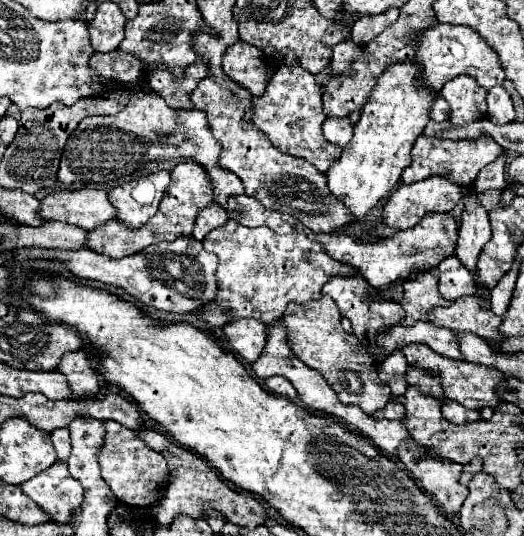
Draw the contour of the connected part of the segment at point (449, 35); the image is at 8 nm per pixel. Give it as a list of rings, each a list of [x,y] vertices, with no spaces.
[[[434,22],[432,26],[410,34],[410,42],[416,42],[414,62],[418,68],[422,68],[422,76],[418,76],[416,84],[420,86],[426,84],[430,92],[440,92],[448,80],[460,74],[472,76],[486,90],[504,82],[504,70],[498,62],[496,52],[468,26],[452,26],[452,24]]]

